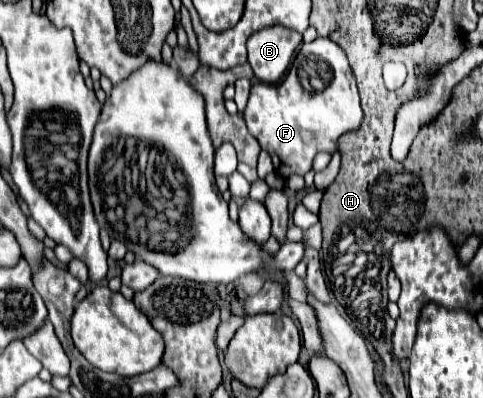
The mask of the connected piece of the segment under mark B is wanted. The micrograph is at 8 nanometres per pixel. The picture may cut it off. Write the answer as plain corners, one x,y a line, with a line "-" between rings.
271,26
249,36
247,52
253,74
259,82
275,84
285,74
295,50
303,42
303,36
283,26

